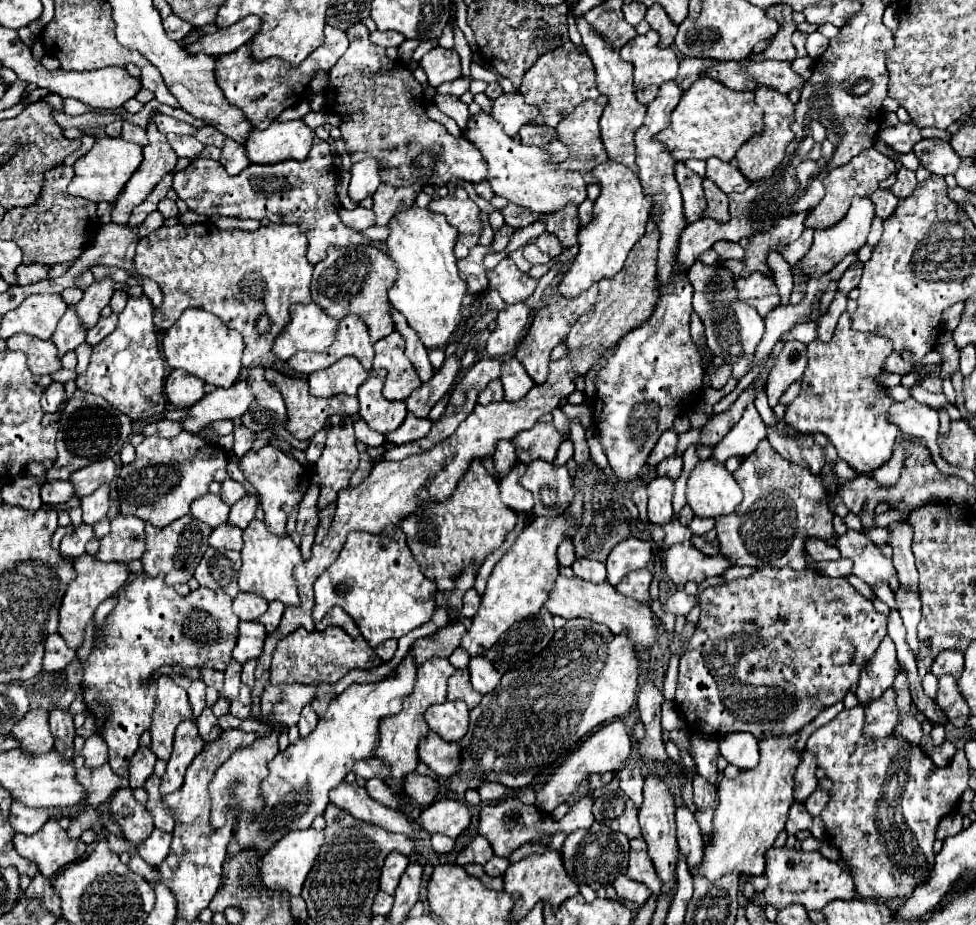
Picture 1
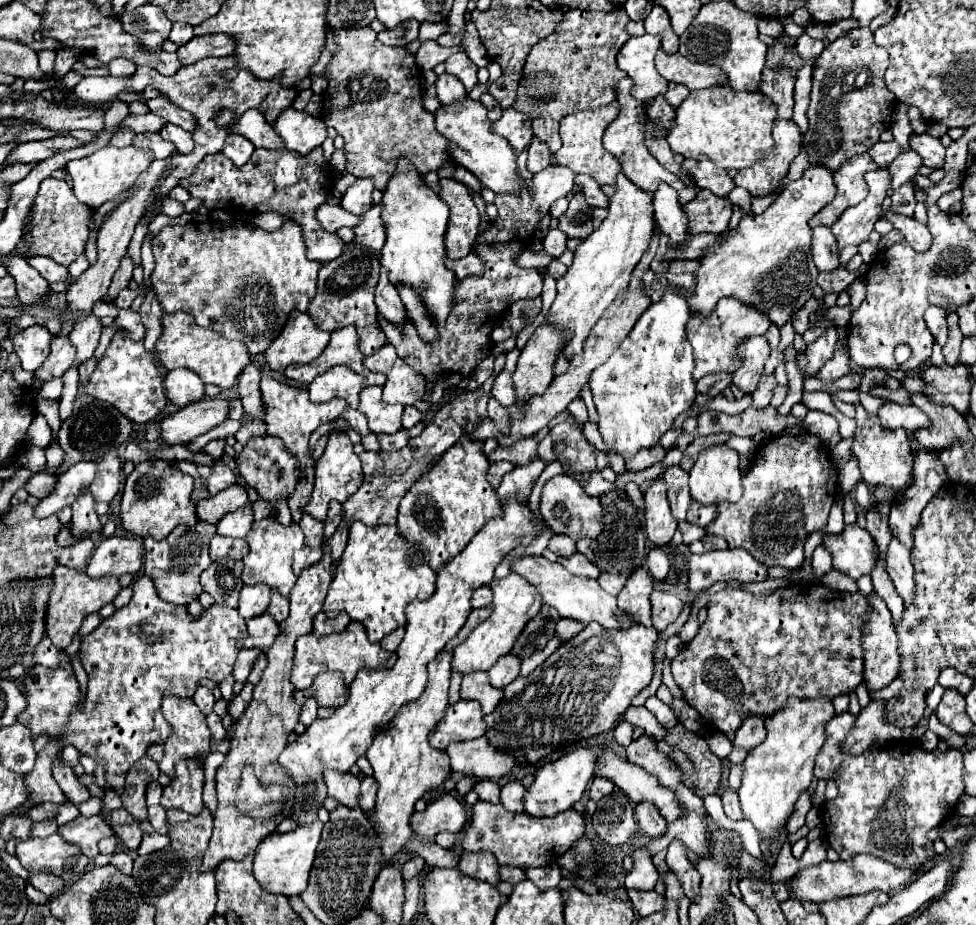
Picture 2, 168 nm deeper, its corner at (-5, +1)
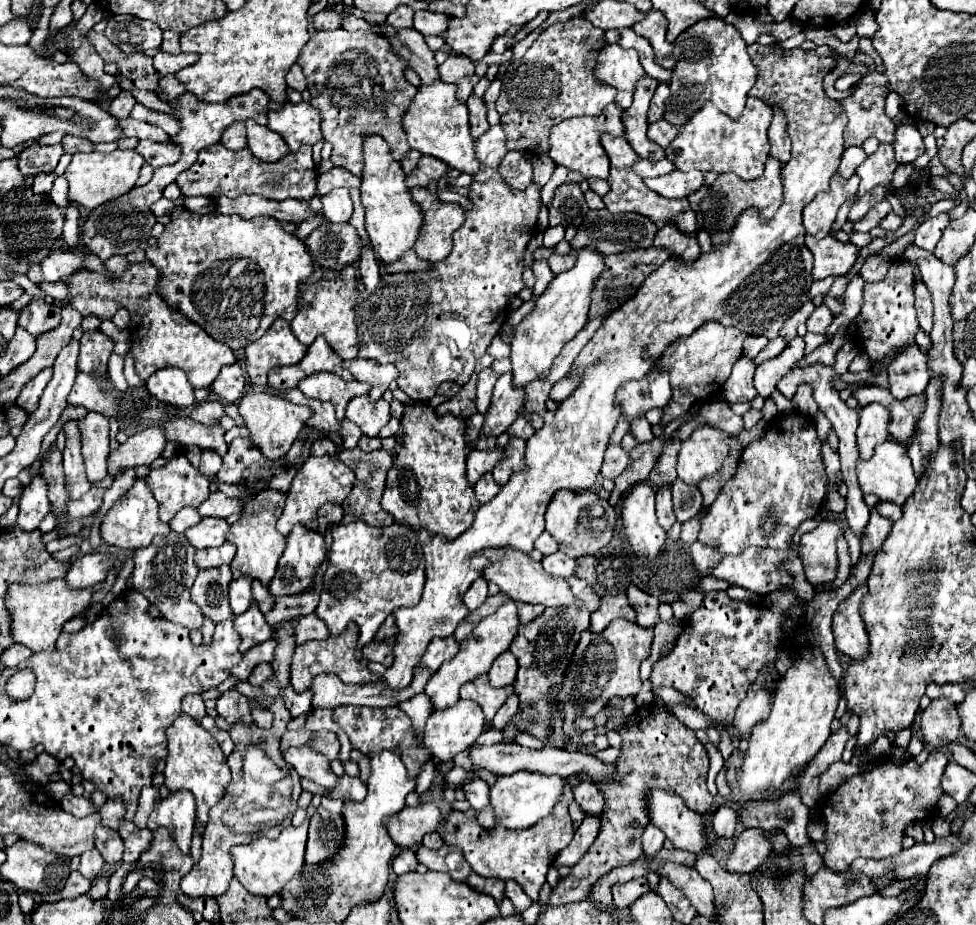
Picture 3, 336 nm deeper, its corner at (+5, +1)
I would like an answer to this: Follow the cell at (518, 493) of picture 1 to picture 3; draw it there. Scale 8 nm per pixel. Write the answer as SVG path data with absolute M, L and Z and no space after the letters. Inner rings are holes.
M511 438L503 448L501 462L493 468L493 478L499 486L503 486L509 480L509 476L513 472L519 472L521 468L525 468L525 440Z

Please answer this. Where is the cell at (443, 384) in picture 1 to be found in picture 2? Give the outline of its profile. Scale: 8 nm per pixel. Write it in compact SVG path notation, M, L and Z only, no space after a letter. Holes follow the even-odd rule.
M405 406L405 412L403 412L403 428L413 428L417 422L421 422L423 414L421 410L417 410L415 406Z

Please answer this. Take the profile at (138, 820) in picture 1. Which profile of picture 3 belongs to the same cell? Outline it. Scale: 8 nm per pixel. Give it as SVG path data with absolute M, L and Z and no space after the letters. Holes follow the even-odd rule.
M99 826L95 830L95 848L99 850L99 854L103 856L103 860L107 864L117 864L121 862L123 856L123 840L121 836L117 836L115 830Z

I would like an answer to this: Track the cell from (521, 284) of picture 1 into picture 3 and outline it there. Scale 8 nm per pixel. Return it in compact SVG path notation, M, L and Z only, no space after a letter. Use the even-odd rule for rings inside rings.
M491 126L481 140L475 142L475 158L479 160L481 168L473 176L469 186L467 198L473 202L471 210L465 210L465 222L453 234L453 248L449 256L441 262L429 264L423 272L393 272L385 274L373 292L367 292L363 282L357 280L357 336L359 336L359 358L377 360L379 364L393 364L399 370L397 384L399 388L413 400L427 402L435 396L435 390L451 380L463 386L473 370L477 360L487 352L493 336L501 330L507 318L507 304L513 294L519 294L523 284L523 252L527 242L531 240L537 224L539 212L539 188L532 182L525 192L511 190L499 176L497 168L503 156L507 154L505 148L505 132L501 126Z

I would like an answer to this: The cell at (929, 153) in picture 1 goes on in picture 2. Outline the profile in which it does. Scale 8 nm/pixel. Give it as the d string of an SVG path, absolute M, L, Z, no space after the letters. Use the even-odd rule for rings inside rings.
M913 134L909 142L911 150L923 158L923 166L929 166L933 170L945 166L945 146L939 138L933 138L929 134Z

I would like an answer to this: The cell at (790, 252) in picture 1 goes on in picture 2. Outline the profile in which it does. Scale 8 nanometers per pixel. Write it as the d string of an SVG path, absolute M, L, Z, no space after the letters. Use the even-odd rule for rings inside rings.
M827 226L813 228L811 256L819 270L833 270L839 266L837 252L835 252L835 238L831 236L831 230Z

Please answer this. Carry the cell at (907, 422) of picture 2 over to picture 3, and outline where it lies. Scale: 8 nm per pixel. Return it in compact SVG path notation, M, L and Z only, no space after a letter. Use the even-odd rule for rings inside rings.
M869 404L859 412L857 448L861 460L869 460L873 448L889 438L887 424L889 424L889 412L879 404Z

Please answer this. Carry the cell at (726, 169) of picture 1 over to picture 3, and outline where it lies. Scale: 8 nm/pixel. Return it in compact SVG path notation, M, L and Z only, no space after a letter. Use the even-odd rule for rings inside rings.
M673 170L665 176L657 176L657 178L645 178L643 180L645 186L653 192L657 192L659 196L665 198L683 198L693 194L695 190L699 190L703 186L703 172L697 170L689 170L689 172L681 172L681 170Z

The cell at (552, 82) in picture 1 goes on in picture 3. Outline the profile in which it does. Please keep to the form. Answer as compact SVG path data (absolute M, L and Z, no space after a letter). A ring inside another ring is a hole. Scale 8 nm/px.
M583 18L551 24L539 34L523 58L507 66L501 94L495 102L507 134L507 150L523 150L527 154L549 152L549 130L555 124L573 116L599 116L615 100L615 88L597 84L593 76L597 52L605 46L603 34L601 28L593 28Z

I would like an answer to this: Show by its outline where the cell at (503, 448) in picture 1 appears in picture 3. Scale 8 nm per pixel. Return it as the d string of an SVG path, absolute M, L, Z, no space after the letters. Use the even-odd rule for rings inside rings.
M489 474L483 476L483 478L475 484L475 494L477 494L479 504L487 504L487 502L491 502L491 500L497 496L499 490L501 490L501 486L497 486L497 482L495 482Z

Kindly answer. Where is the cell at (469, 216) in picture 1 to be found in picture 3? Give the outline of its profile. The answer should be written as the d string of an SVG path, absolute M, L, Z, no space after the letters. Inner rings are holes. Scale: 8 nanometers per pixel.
M413 188L411 198L423 210L423 226L413 250L421 260L439 262L449 254L451 236L463 224L465 212L459 204L443 204L425 188Z

